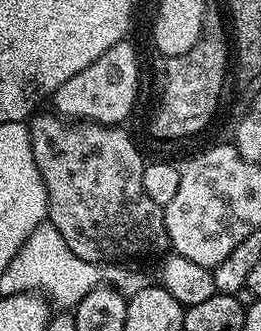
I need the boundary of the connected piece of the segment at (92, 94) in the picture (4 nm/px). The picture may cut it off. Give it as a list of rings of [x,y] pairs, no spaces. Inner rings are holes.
[[[123,41],[112,45],[108,53],[100,53],[88,69],[68,77],[52,97],[53,110],[64,119],[104,123],[107,125],[125,124],[125,119],[134,111],[134,102],[138,99],[138,51]]]

